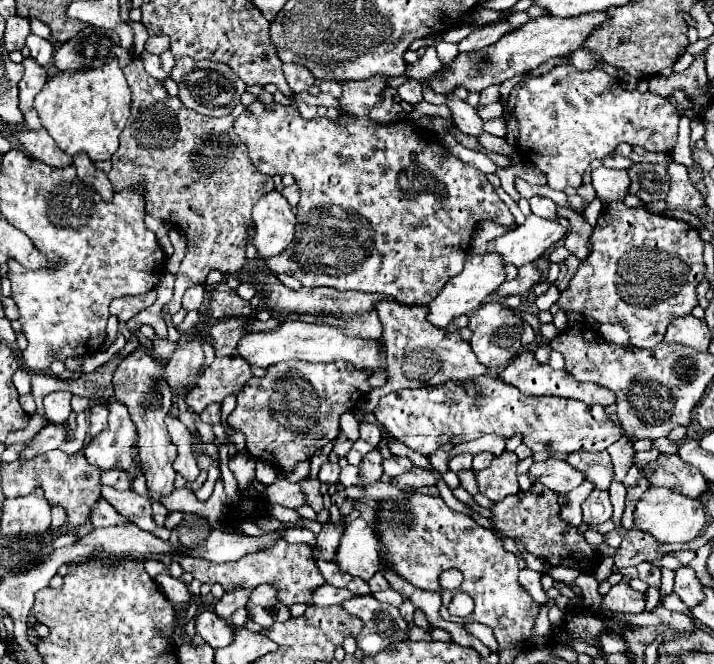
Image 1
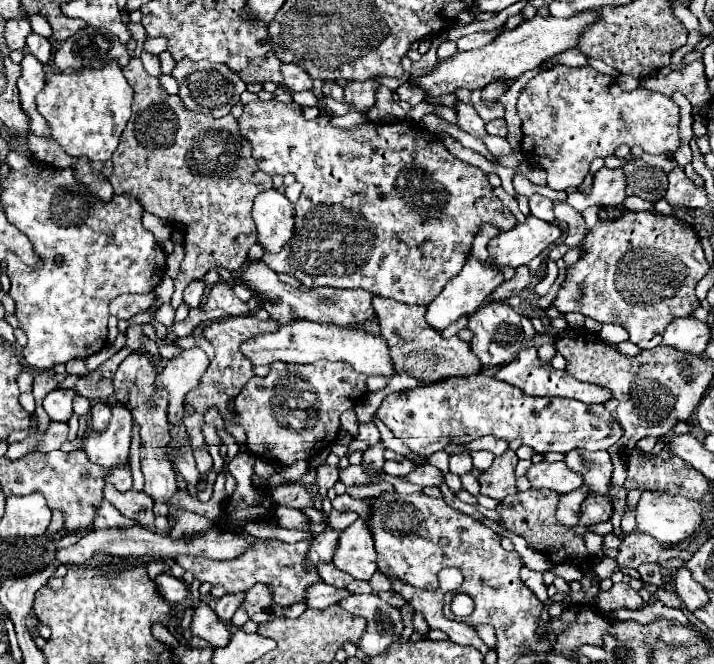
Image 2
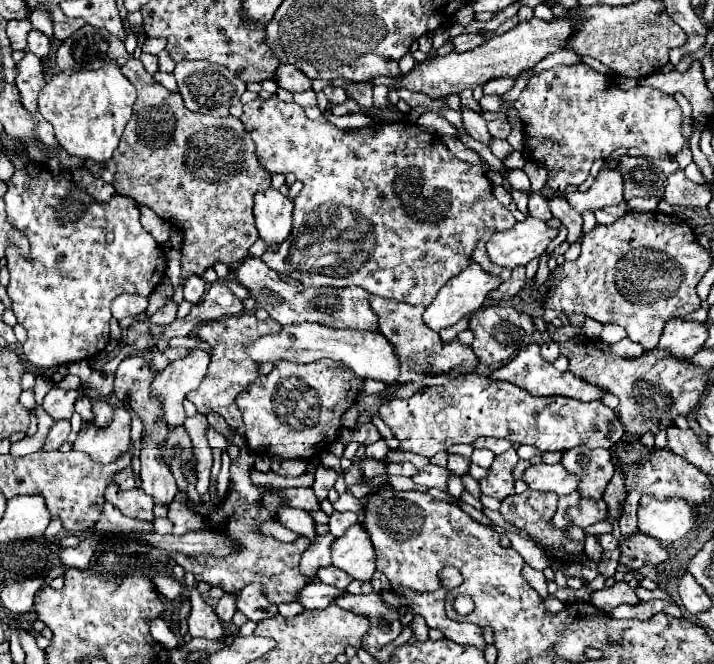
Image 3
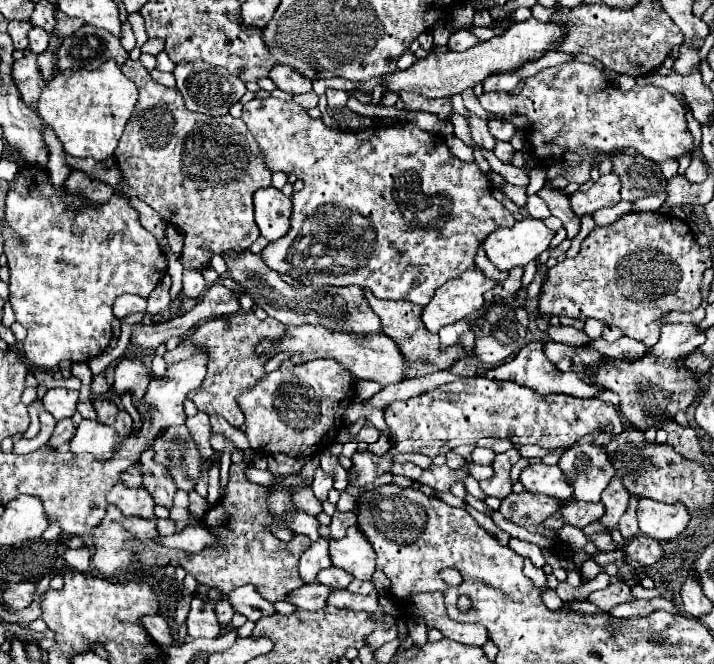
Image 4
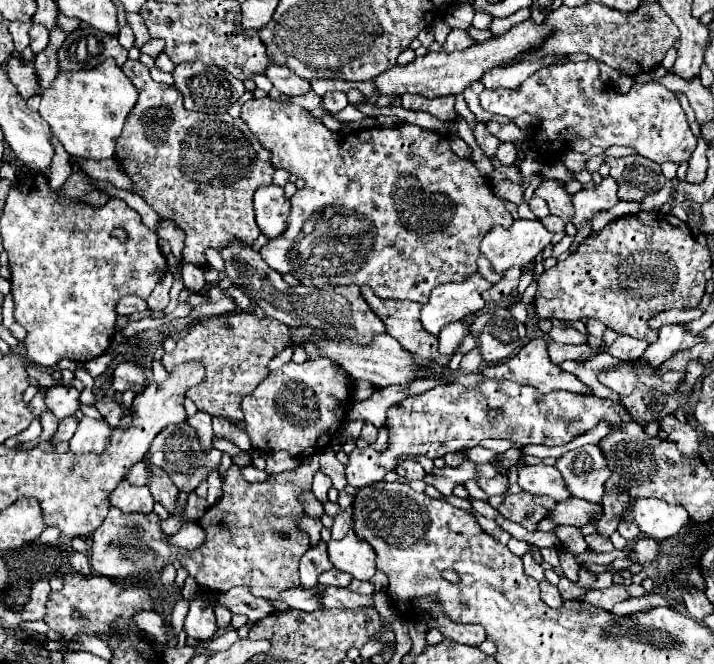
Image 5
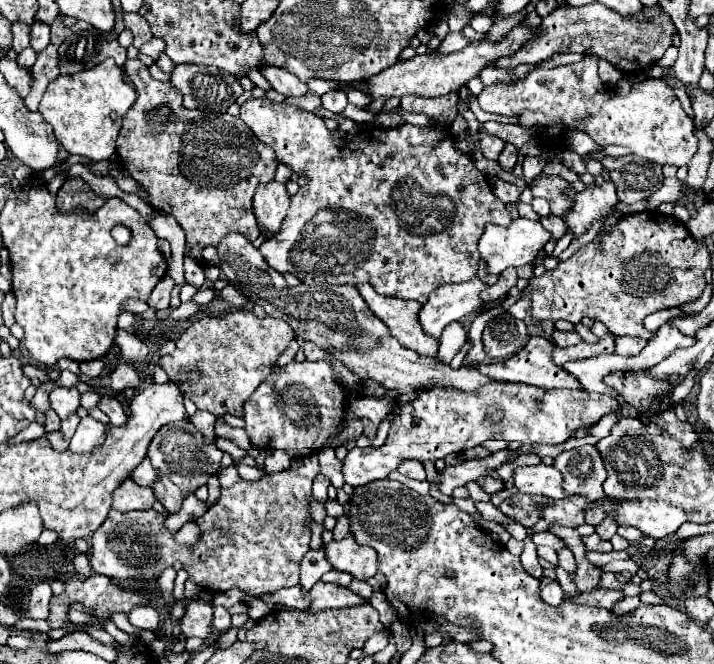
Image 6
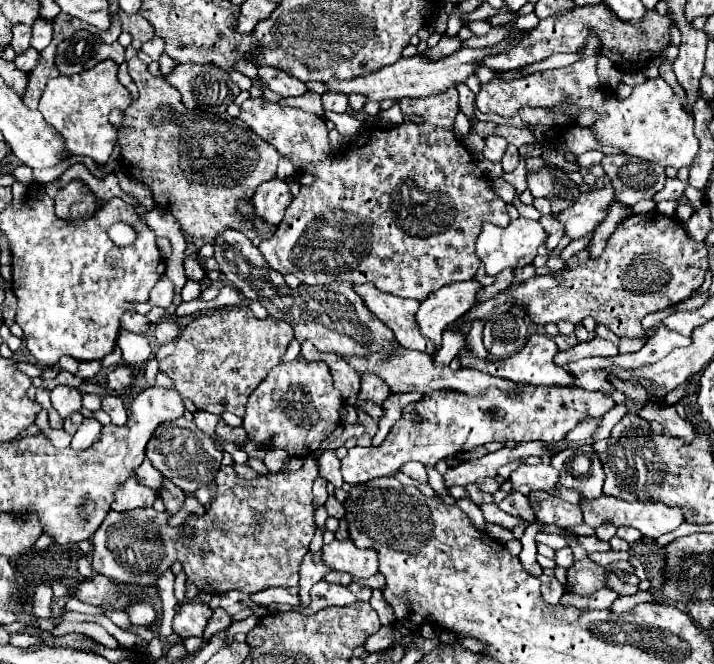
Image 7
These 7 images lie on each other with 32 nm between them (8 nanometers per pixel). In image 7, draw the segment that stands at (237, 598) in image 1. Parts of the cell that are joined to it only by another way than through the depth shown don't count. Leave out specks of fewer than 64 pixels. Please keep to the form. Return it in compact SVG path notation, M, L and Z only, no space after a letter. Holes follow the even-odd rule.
M216 608L212 618L210 618L210 622L208 622L208 628L206 628L206 634L204 634L204 642L208 642L216 632L226 630L230 624L232 624L232 620L230 620L228 612L224 612L222 608Z

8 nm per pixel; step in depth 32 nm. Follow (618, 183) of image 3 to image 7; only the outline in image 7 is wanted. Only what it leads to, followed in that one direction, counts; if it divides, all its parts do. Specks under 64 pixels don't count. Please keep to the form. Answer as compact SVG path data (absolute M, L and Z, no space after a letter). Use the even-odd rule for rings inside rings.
M606 184L602 188L592 188L588 192L582 192L574 206L560 212L556 218L564 224L566 236L572 240L582 238L590 230L594 230L608 214L608 208L614 200L614 188L612 184Z

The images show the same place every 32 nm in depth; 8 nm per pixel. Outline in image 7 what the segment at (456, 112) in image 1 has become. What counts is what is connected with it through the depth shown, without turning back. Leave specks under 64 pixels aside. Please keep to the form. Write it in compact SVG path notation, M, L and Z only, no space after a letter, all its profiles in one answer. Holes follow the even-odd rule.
M486 136L482 154L484 154L484 158L488 158L492 162L500 162L506 146L508 146L508 142L504 138L500 138L500 136Z

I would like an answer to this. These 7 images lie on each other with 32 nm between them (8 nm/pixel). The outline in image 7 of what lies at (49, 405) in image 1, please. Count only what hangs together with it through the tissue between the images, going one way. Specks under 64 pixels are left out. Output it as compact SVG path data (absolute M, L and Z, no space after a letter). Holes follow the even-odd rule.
M56 386L50 392L50 400L52 400L52 408L62 416L68 418L72 412L82 408L82 396L76 388L68 388L68 386Z

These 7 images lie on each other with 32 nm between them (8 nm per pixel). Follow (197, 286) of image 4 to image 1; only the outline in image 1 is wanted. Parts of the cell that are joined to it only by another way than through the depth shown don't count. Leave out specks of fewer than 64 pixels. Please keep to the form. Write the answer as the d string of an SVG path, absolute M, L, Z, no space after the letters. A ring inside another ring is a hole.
M194 286L194 288L188 288L184 298L182 298L182 310L190 312L190 310L200 310L204 302L204 286Z

